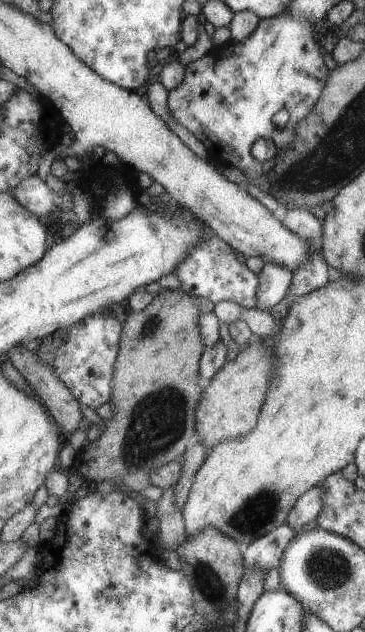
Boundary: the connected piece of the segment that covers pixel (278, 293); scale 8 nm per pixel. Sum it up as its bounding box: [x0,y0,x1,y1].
[255,264,295,310]

